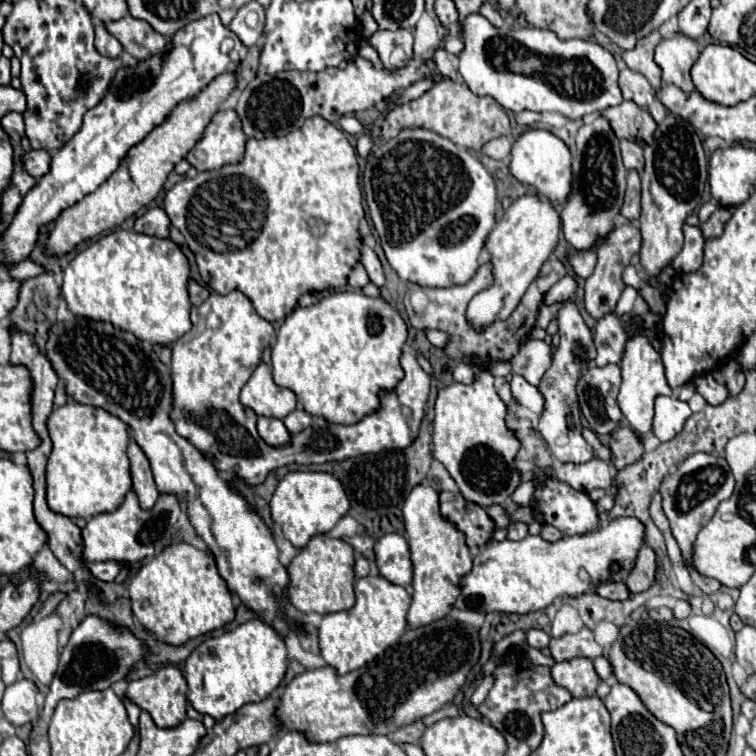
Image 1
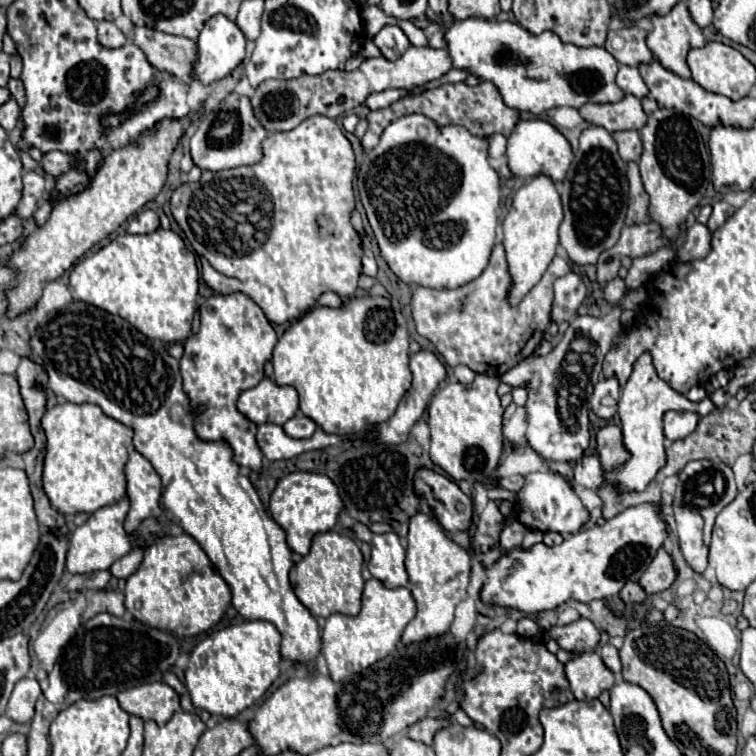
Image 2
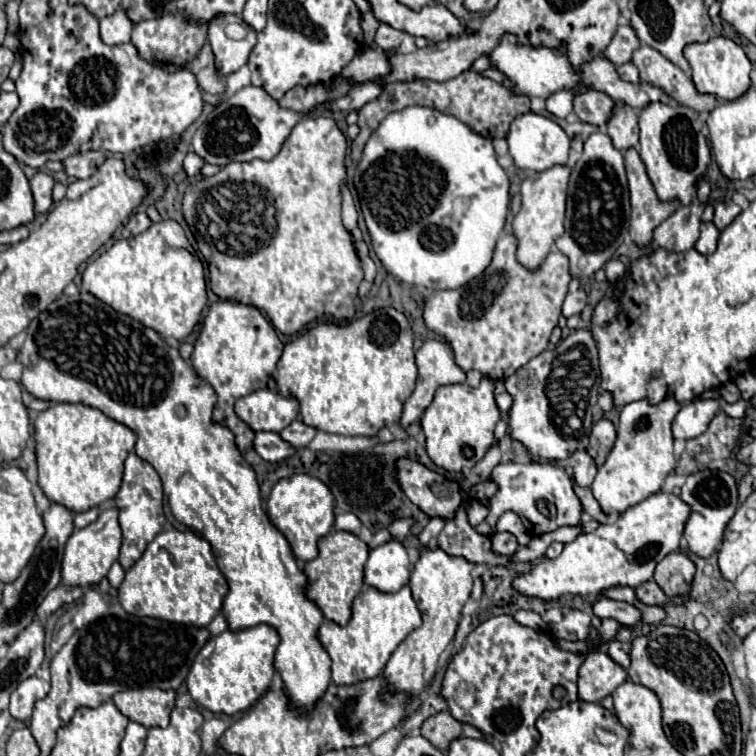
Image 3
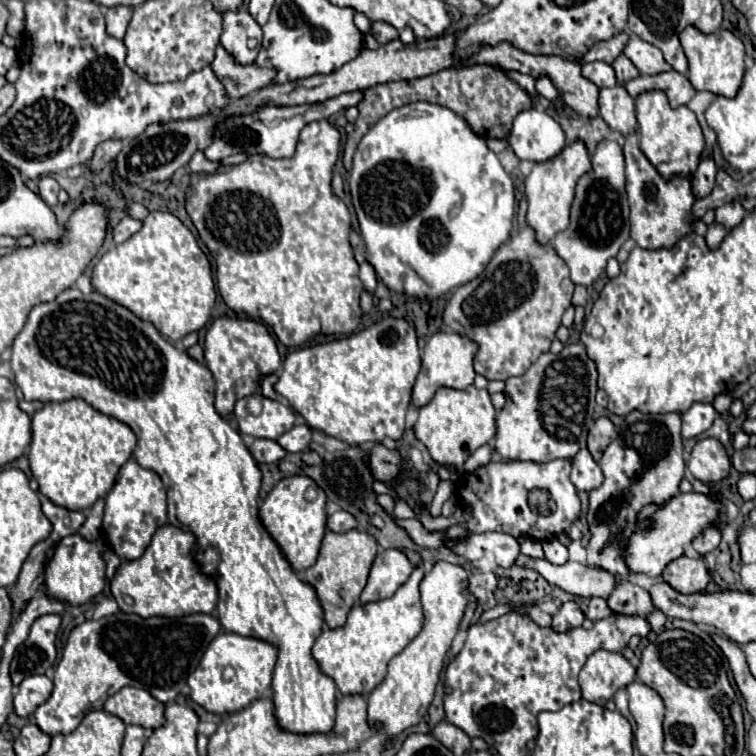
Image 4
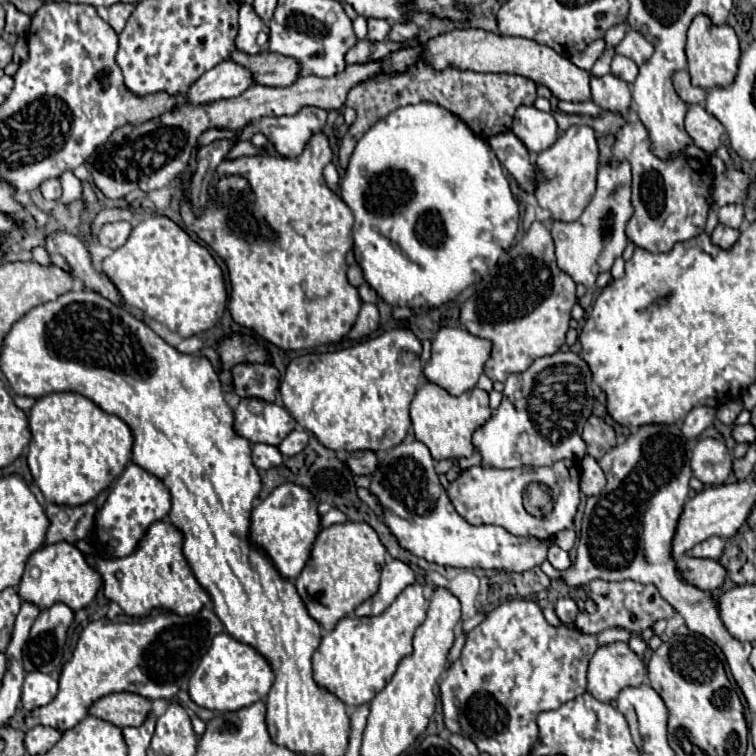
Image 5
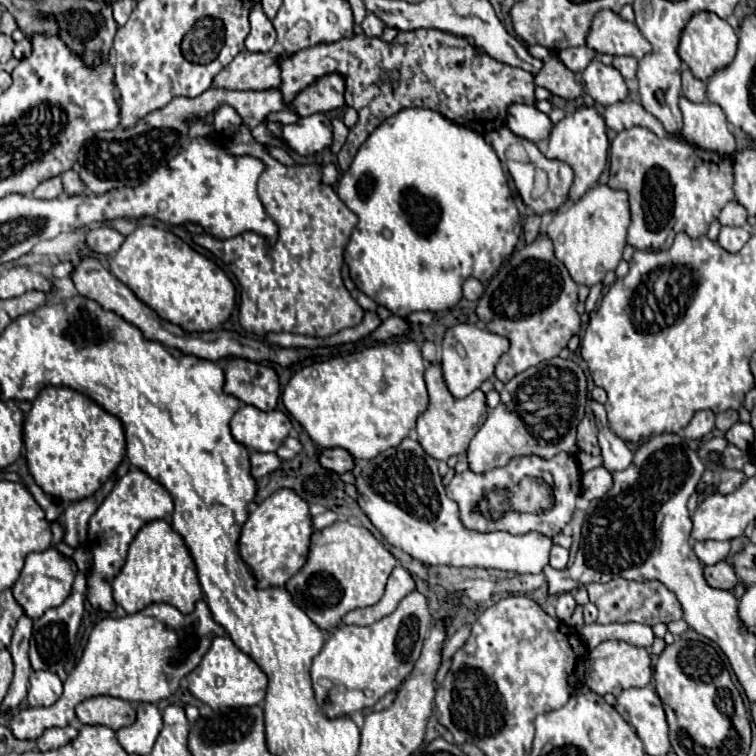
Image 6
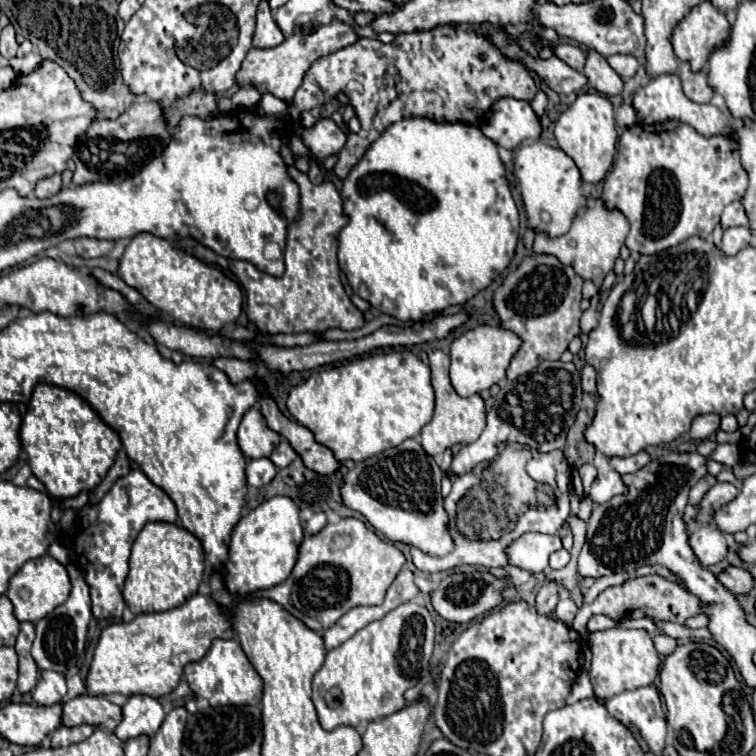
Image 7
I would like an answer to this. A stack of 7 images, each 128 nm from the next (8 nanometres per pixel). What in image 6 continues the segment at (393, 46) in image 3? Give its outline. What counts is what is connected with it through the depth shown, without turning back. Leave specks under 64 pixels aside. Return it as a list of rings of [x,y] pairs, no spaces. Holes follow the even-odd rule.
[[[366,14],[366,18],[362,20],[360,26],[362,26],[362,30],[364,30],[366,36],[380,36],[382,30],[384,30],[382,20],[378,16],[374,16],[374,14]]]

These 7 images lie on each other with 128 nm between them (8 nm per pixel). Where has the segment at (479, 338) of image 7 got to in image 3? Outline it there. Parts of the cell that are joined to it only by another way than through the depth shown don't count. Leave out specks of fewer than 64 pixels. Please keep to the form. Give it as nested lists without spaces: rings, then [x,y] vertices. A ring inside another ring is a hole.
[[[426,340],[422,344],[422,348],[416,352],[416,364],[418,364],[418,380],[416,380],[416,390],[412,392],[412,396],[406,400],[404,404],[404,414],[402,414],[402,420],[400,424],[406,428],[410,426],[412,422],[416,422],[422,412],[432,404],[432,398],[434,398],[434,392],[438,390],[438,386],[444,386],[444,384],[462,384],[466,382],[466,372],[456,364],[454,360],[454,350],[450,346],[448,340]]]

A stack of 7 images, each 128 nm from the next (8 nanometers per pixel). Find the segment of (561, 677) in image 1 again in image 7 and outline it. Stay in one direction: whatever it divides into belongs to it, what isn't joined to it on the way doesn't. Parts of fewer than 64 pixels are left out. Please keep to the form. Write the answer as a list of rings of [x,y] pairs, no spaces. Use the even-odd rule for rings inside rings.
[[[612,628],[612,630],[602,630],[602,632],[590,632],[590,650],[592,650],[590,682],[594,686],[594,694],[600,700],[610,700],[612,696],[624,690],[650,686],[660,674],[662,660],[656,652],[652,634],[648,634],[646,630]]]

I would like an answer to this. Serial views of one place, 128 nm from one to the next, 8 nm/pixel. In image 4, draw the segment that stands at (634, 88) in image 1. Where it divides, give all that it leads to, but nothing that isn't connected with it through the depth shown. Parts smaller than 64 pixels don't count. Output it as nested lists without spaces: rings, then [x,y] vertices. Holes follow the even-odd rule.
[[[620,54],[614,62],[612,62],[612,68],[614,68],[614,72],[616,72],[616,78],[618,78],[618,82],[628,82],[628,80],[632,80],[632,78],[636,78],[640,72],[636,70],[636,66],[624,56],[624,54]]]

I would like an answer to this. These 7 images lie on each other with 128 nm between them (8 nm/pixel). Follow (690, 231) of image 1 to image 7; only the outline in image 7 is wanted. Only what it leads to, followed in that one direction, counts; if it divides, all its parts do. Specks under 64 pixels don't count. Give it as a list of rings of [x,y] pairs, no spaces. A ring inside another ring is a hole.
[[[728,228],[724,230],[724,238],[722,238],[722,252],[728,254],[728,256],[734,256],[738,254],[740,250],[744,250],[746,246],[750,246],[750,240],[752,240],[752,234],[748,228]]]

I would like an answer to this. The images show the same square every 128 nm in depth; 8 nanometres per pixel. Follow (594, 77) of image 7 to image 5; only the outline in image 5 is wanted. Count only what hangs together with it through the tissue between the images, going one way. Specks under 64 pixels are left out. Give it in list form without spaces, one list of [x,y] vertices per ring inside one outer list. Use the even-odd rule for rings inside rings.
[[[614,74],[606,76],[592,76],[590,78],[590,88],[592,88],[592,100],[608,110],[608,112],[620,112],[626,114],[630,108],[630,90],[624,80],[620,80]]]

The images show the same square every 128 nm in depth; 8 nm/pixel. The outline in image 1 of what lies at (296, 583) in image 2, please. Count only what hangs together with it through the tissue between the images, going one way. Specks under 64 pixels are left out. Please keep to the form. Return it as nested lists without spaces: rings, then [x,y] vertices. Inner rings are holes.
[[[326,534],[314,536],[306,548],[298,552],[298,556],[288,566],[290,586],[288,586],[288,600],[290,604],[304,612],[318,612],[330,614],[340,610],[350,610],[356,604],[354,594],[354,548],[338,538],[328,538]]]

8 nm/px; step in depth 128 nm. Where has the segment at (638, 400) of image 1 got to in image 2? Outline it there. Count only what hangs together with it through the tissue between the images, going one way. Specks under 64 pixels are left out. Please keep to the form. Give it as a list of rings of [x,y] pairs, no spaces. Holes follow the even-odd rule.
[[[642,354],[640,360],[634,364],[634,372],[628,378],[628,384],[622,390],[622,396],[618,400],[618,414],[622,420],[622,436],[624,436],[624,448],[630,452],[630,458],[620,464],[618,468],[604,472],[604,486],[612,486],[618,494],[624,492],[642,492],[648,488],[648,484],[656,478],[658,470],[666,464],[666,436],[662,428],[664,414],[668,410],[714,410],[714,402],[710,398],[704,398],[702,402],[690,402],[680,392],[672,390],[664,380],[658,378],[656,370],[652,368],[650,356]]]

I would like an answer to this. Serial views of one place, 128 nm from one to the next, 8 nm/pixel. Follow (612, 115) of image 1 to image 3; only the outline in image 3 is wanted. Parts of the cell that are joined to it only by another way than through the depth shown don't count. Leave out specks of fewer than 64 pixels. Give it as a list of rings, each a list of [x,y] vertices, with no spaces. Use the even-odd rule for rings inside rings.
[[[588,88],[574,98],[576,116],[582,122],[588,122],[600,128],[604,128],[604,124],[608,122],[608,116],[612,114],[612,106],[614,106],[614,100],[608,94],[598,92],[594,88]]]

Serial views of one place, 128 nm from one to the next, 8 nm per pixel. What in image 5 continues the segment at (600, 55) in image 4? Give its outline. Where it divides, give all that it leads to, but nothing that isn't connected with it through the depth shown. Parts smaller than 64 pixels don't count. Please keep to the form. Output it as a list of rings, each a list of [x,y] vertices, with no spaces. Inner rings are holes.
[[[594,40],[586,50],[578,52],[578,54],[572,54],[572,56],[568,56],[568,58],[570,58],[570,62],[576,64],[578,68],[590,72],[592,66],[594,66],[594,62],[596,62],[596,60],[600,58],[600,54],[604,52],[604,46],[606,46],[604,40]]]

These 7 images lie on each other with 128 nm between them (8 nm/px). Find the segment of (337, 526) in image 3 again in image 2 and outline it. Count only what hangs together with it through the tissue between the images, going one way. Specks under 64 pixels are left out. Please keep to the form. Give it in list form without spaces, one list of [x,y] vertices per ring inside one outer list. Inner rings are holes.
[[[356,522],[352,532],[358,540],[372,544],[372,558],[368,562],[368,572],[380,580],[386,588],[400,588],[408,584],[408,574],[404,568],[406,550],[402,548],[398,536],[390,534],[372,534],[368,526]]]

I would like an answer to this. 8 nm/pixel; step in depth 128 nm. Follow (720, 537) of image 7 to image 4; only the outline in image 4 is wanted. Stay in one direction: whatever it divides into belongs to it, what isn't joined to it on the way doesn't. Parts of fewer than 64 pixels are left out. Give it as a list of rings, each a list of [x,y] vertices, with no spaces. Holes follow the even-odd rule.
[[[708,528],[708,532],[702,532],[702,534],[692,542],[694,550],[696,550],[700,556],[712,552],[714,548],[718,548],[718,544],[720,544],[720,530],[716,530],[716,528]]]

